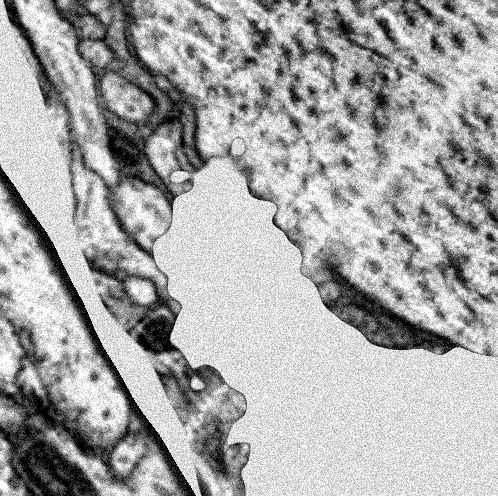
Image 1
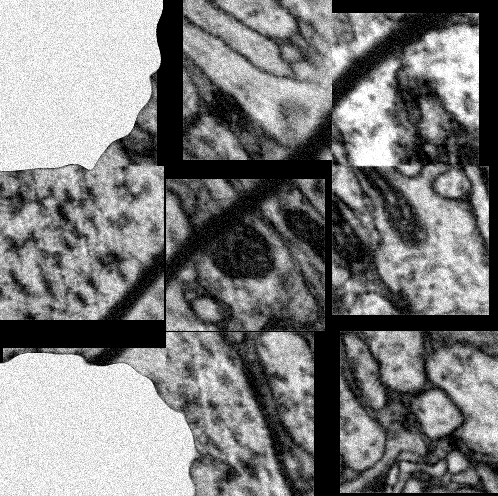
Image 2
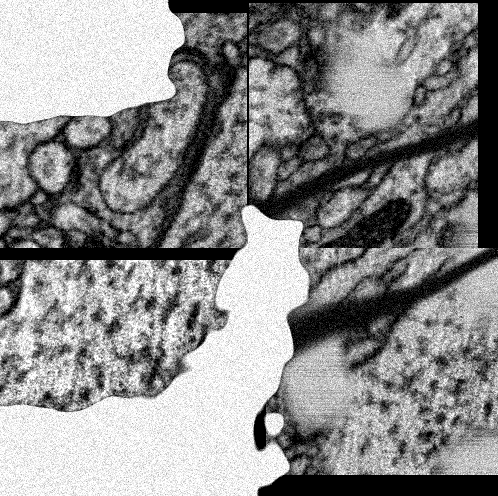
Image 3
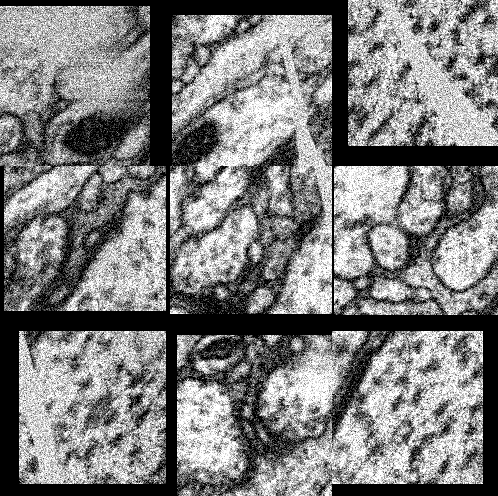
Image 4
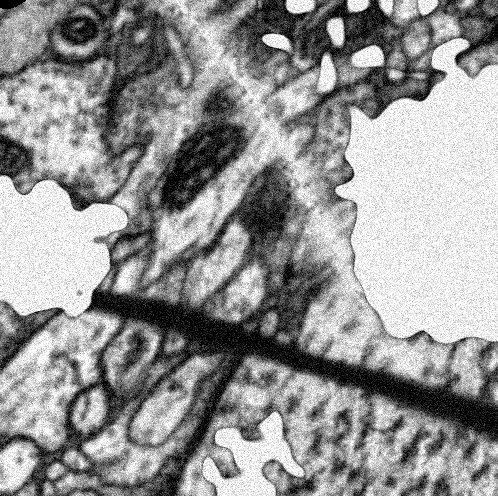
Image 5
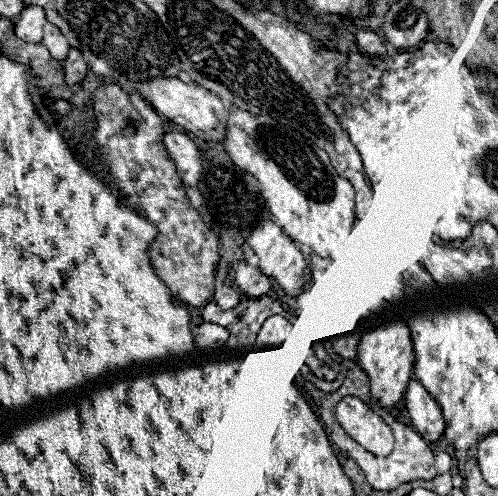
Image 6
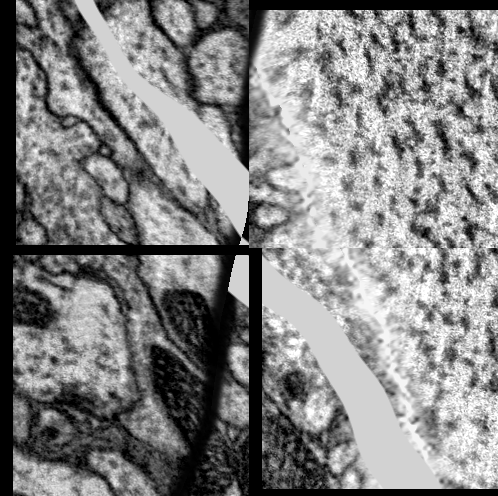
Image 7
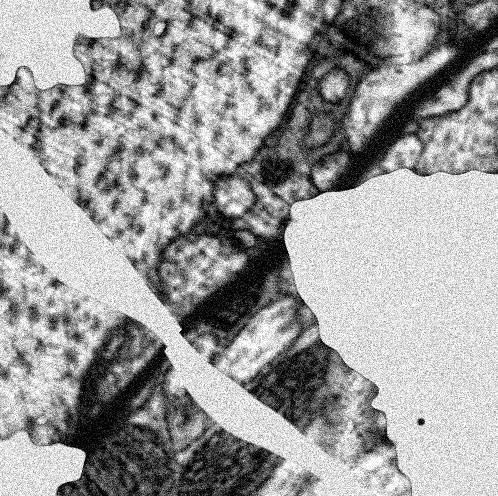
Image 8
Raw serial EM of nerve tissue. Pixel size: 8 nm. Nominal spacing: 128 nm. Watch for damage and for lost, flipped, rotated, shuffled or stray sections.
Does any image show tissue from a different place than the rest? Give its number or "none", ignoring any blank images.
none

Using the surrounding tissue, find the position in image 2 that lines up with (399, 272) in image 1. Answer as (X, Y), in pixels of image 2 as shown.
(210, 381)

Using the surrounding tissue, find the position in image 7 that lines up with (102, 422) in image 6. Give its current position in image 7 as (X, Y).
(419, 92)

